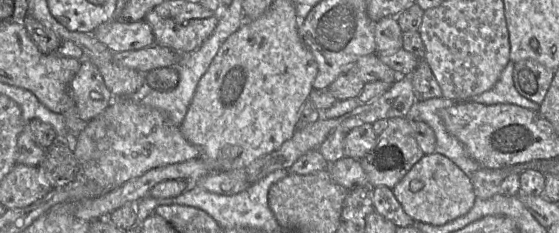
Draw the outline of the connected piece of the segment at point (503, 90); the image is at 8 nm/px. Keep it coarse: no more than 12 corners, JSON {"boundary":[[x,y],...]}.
{"boundary":[[509,61],[496,84],[470,101],[514,104],[538,112],[540,105],[515,89]]}

